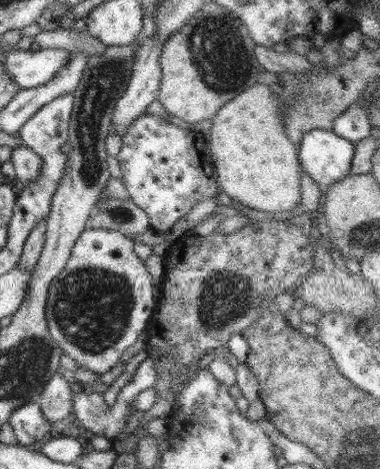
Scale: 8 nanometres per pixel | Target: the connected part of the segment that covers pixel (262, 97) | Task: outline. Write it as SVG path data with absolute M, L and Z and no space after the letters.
M256 83L244 89L242 94L224 104L218 110L214 124L208 134L208 148L212 172L216 176L217 184L234 200L238 200L254 210L262 210L263 215L269 216L273 212L295 211L301 203L301 166L297 157L298 146L288 140L284 134L284 124L278 112L278 97L269 89L268 85Z

